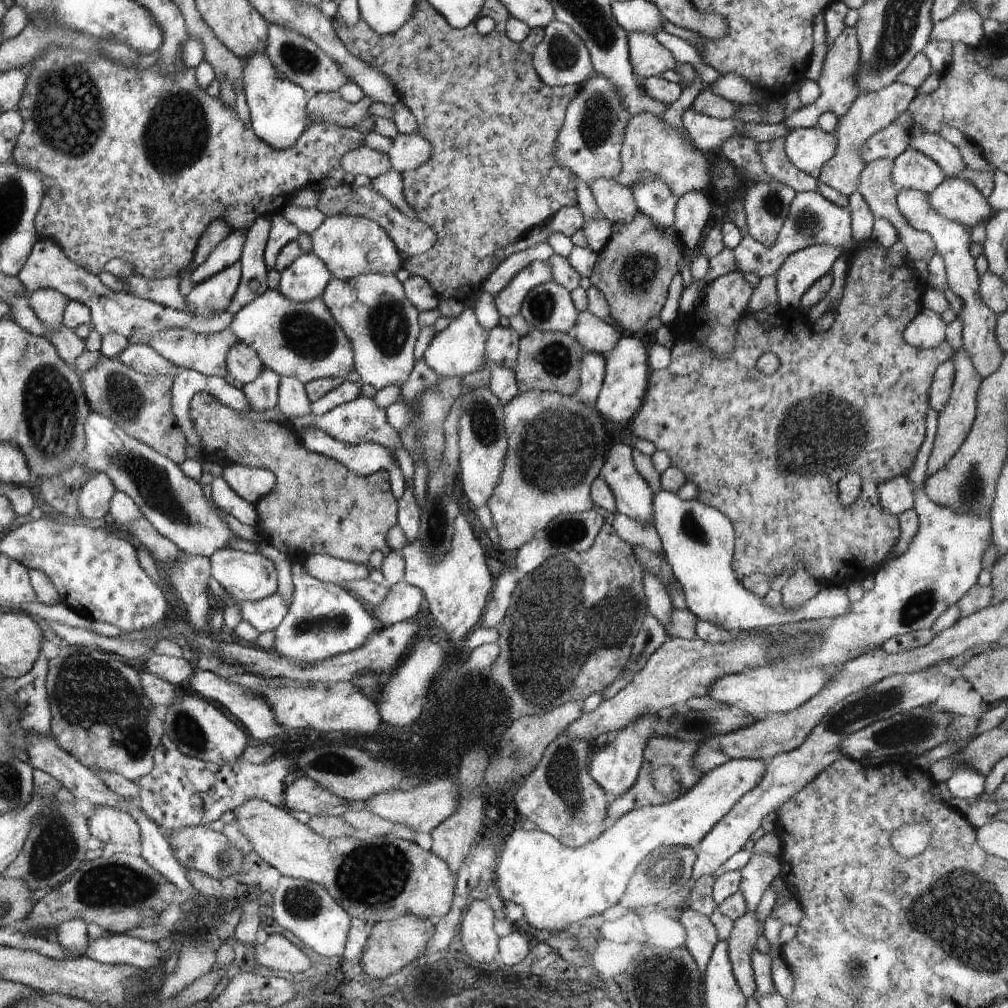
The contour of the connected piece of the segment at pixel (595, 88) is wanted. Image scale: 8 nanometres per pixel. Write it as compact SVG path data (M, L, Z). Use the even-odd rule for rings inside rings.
M594 72L580 86L576 98L567 106L565 119L553 148L553 159L558 166L566 167L590 187L599 178L615 180L620 174L620 151L630 116L607 78Z

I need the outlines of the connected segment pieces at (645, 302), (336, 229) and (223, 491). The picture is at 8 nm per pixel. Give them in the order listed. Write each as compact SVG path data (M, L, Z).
M640 212L632 222L628 224L613 223L611 229L612 232L606 246L596 255L598 260L593 268L590 282L604 295L609 304L612 324L634 335L638 334L649 320L659 316L660 311L664 308L670 282L672 282L674 274L681 269L684 246L678 240L674 230L672 233L660 231L653 225L650 217Z
M326 217L310 236L311 252L326 265L334 279L347 281L370 273L394 275L397 270L403 268L401 256L392 239L379 224L366 217Z
M216 477L211 484L212 498L224 512L232 514L242 524L258 527L258 515L253 504L246 502L227 485L222 477Z

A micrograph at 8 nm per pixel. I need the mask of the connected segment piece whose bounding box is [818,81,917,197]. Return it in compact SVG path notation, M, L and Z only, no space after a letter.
M896 81L873 93L859 94L850 110L843 117L839 118L838 128L834 133L837 136L836 152L821 168L818 179L822 180L824 184L828 184L830 188L838 190L844 196L849 197L852 193L856 193L860 173L867 165L862 160L859 150L873 134L894 123L902 113L906 113L916 95L917 90L914 87Z

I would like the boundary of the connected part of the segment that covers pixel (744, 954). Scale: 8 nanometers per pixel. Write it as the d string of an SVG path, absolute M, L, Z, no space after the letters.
M754 910L735 920L734 928L726 940L734 978L746 998L754 995L757 987L751 956L760 935L763 935L763 926Z

